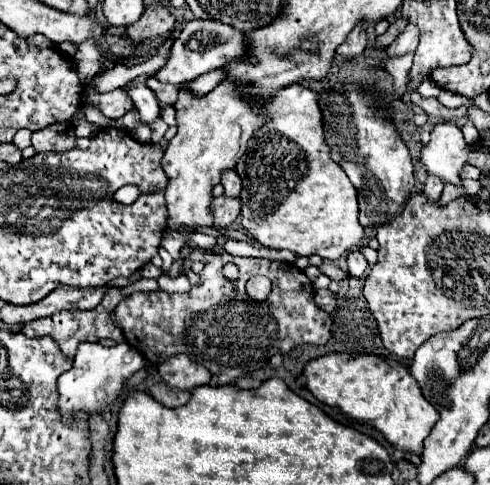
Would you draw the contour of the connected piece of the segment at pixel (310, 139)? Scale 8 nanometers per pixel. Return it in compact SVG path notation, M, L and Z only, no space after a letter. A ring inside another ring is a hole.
M301 84L287 86L265 106L265 112L271 116L269 122L251 138L245 156L235 166L243 180L241 224L249 236L257 238L267 248L287 248L297 256L317 254L327 260L339 260L347 250L359 244L365 230L357 220L357 188L351 186L341 166L329 158L317 92Z

